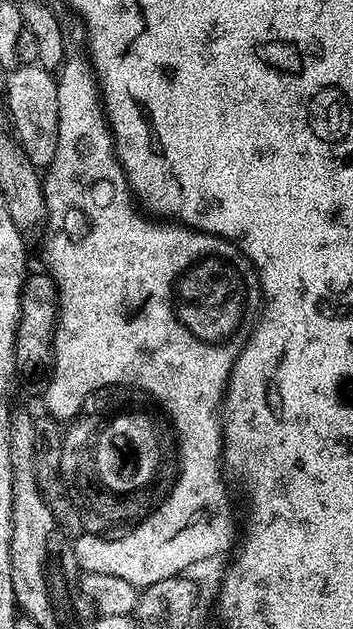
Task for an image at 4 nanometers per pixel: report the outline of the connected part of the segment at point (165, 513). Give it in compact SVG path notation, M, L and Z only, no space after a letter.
M69 47L64 57L64 63L58 69L56 85L58 86L60 141L58 150L54 150L54 162L48 164L42 176L44 205L48 208L46 221L48 241L44 244L45 265L43 264L43 267L56 283L56 289L60 295L60 315L56 317L56 337L52 343L50 361L52 377L49 378L48 389L44 392L44 404L48 407L46 412L49 417L55 417L60 422L68 422L81 415L83 398L86 394L118 386L114 384L129 384L132 388L141 388L142 391L149 392L164 407L165 414L172 419L172 424L176 427L177 434L180 435L178 467L181 470L181 476L178 478L172 499L168 500L168 504L152 517L152 520L144 524L139 532L129 536L128 540L121 540L120 544L96 544L96 540L83 540L81 536L74 543L76 560L85 573L97 572L98 574L114 575L132 583L137 590L143 590L149 588L154 582L162 582L162 578L187 573L189 571L187 568L192 568L195 564L202 563L203 560L212 560L215 556L222 555L223 552L230 551L229 553L231 553L237 543L236 516L232 513L232 496L228 493L227 482L220 477L224 451L222 405L224 394L228 391L228 379L232 373L234 362L246 346L248 339L252 337L252 330L256 327L256 321L262 312L260 274L256 267L248 261L248 257L231 240L224 240L220 236L211 236L208 232L199 232L196 228L186 228L179 222L169 222L164 218L156 219L141 211L133 197L132 187L128 184L124 168L120 165L120 159L116 157L116 141L112 139L112 129L109 128L108 118L104 114L100 82L96 78L96 73L92 71L91 59L86 55L85 49L80 48Z

